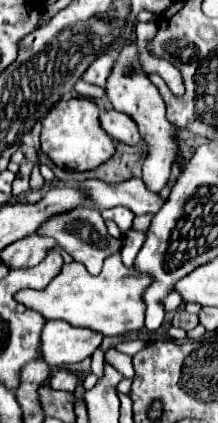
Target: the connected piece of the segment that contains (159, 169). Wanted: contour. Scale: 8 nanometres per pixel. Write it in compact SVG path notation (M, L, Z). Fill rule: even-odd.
M130 41L120 49L104 91L116 111L122 111L136 121L142 139L148 143L148 157L144 161L146 165L142 167L142 171L144 171L142 181L146 175L146 187L150 191L158 193L166 185L166 181L170 177L170 167L172 167L174 159L178 157L178 145L176 145L178 127L174 127L164 115L164 101L162 101L158 89L152 85L152 81L148 79L148 75L142 69L140 51L136 47L136 41Z

